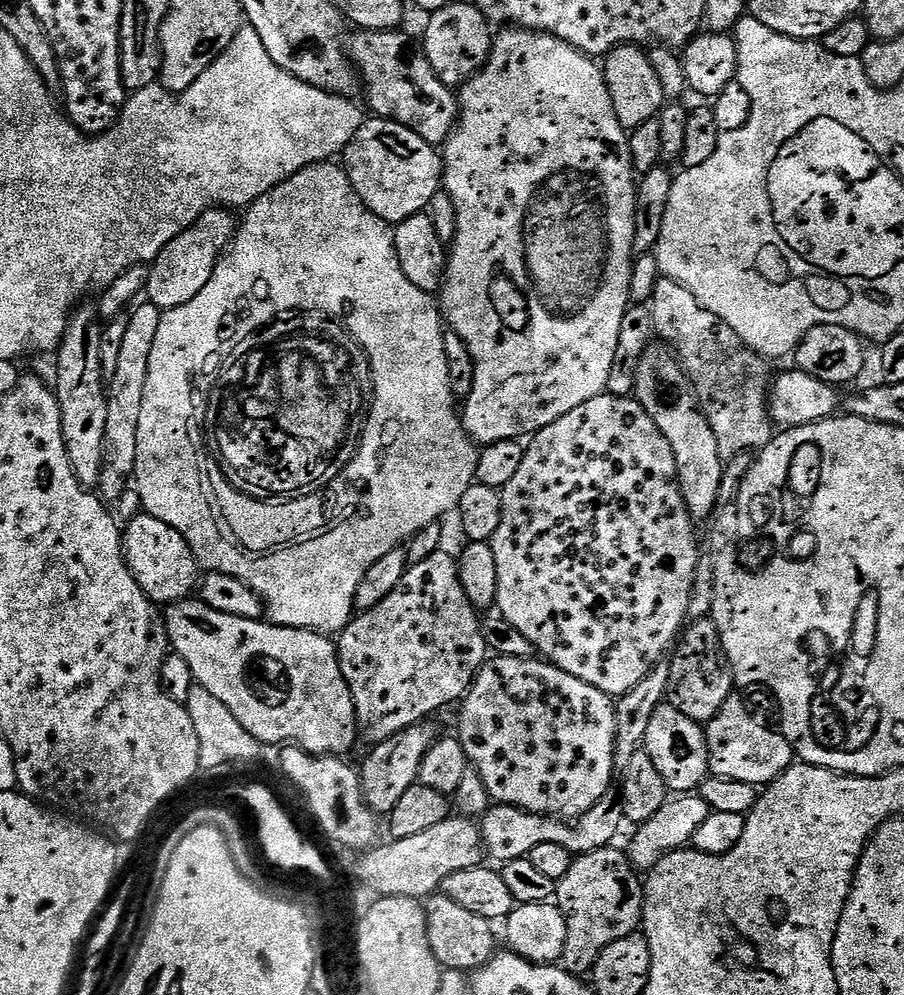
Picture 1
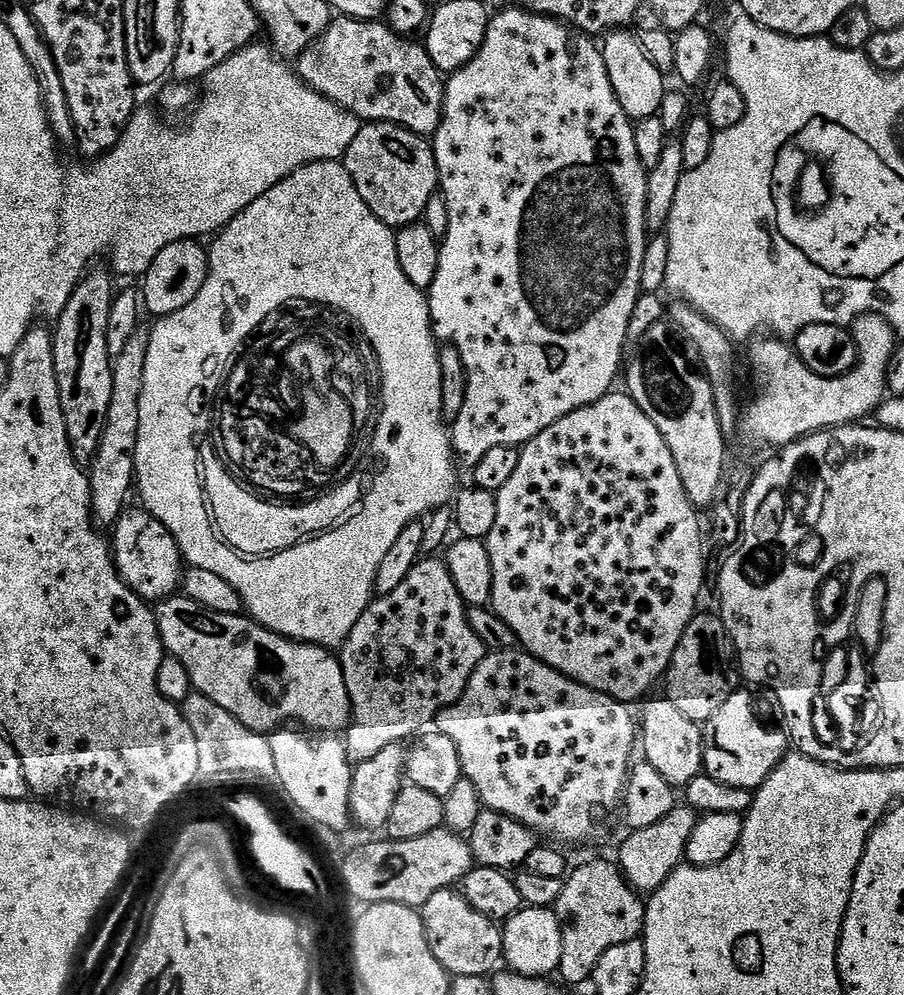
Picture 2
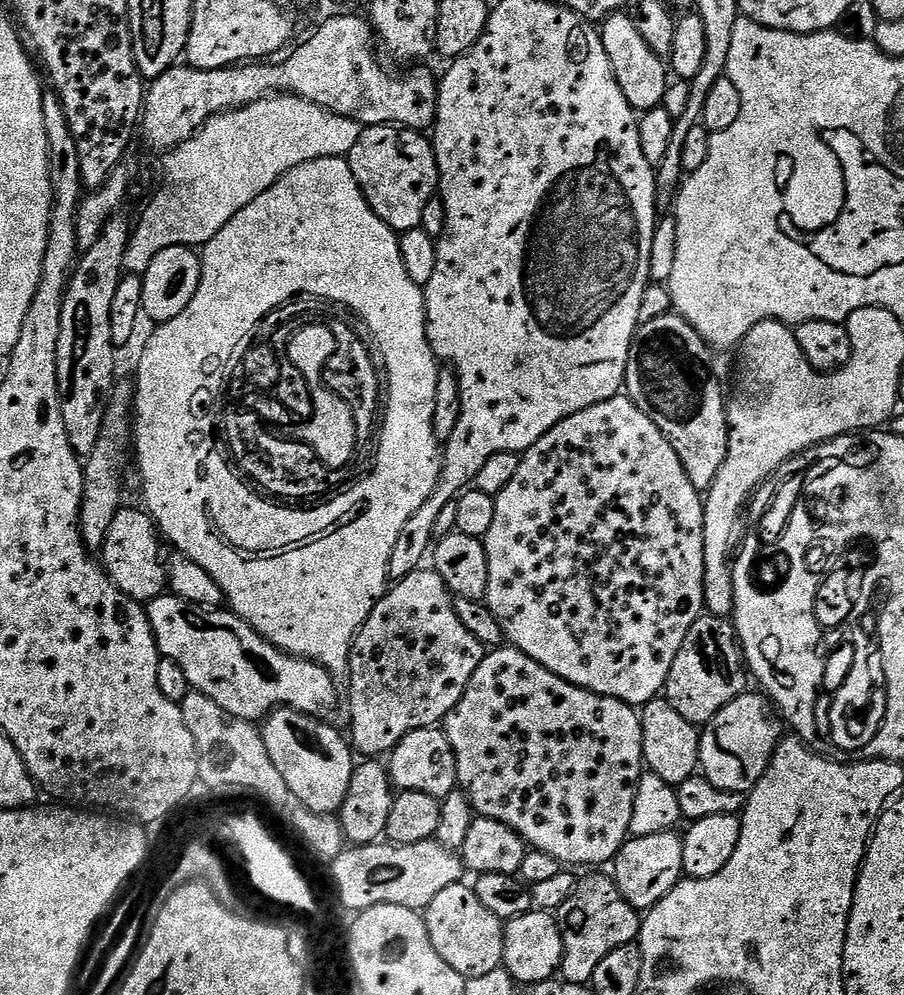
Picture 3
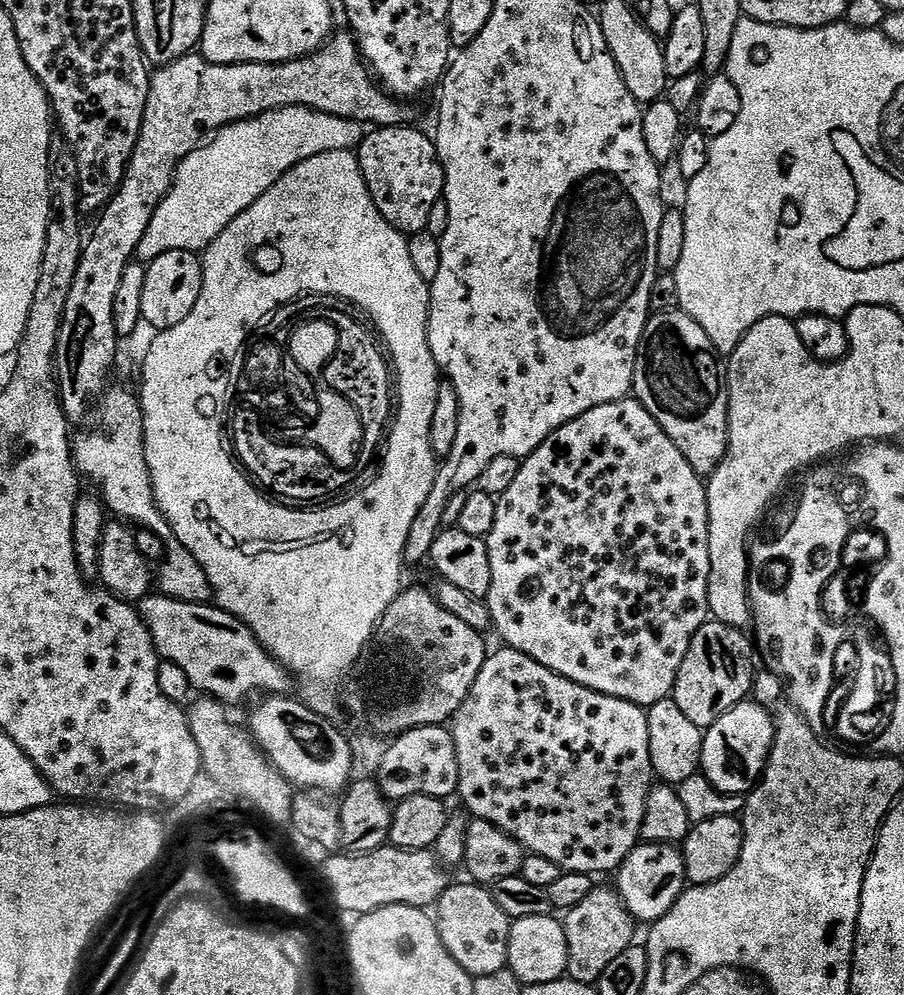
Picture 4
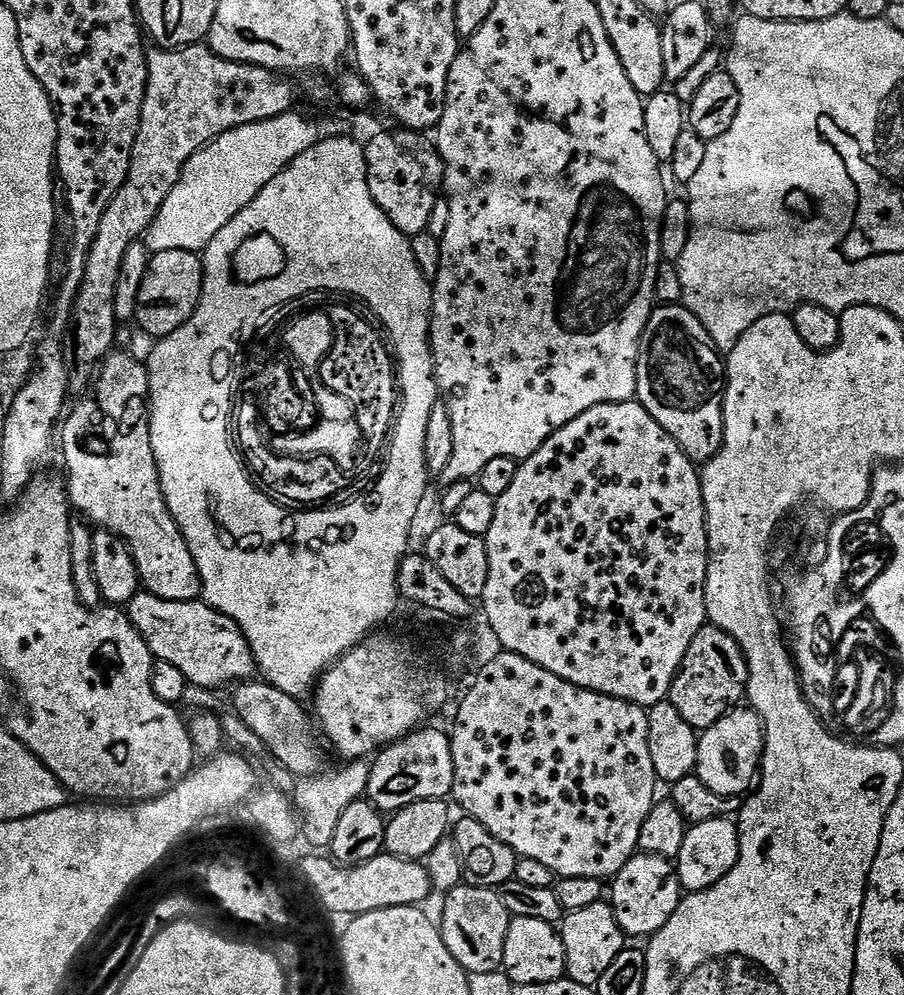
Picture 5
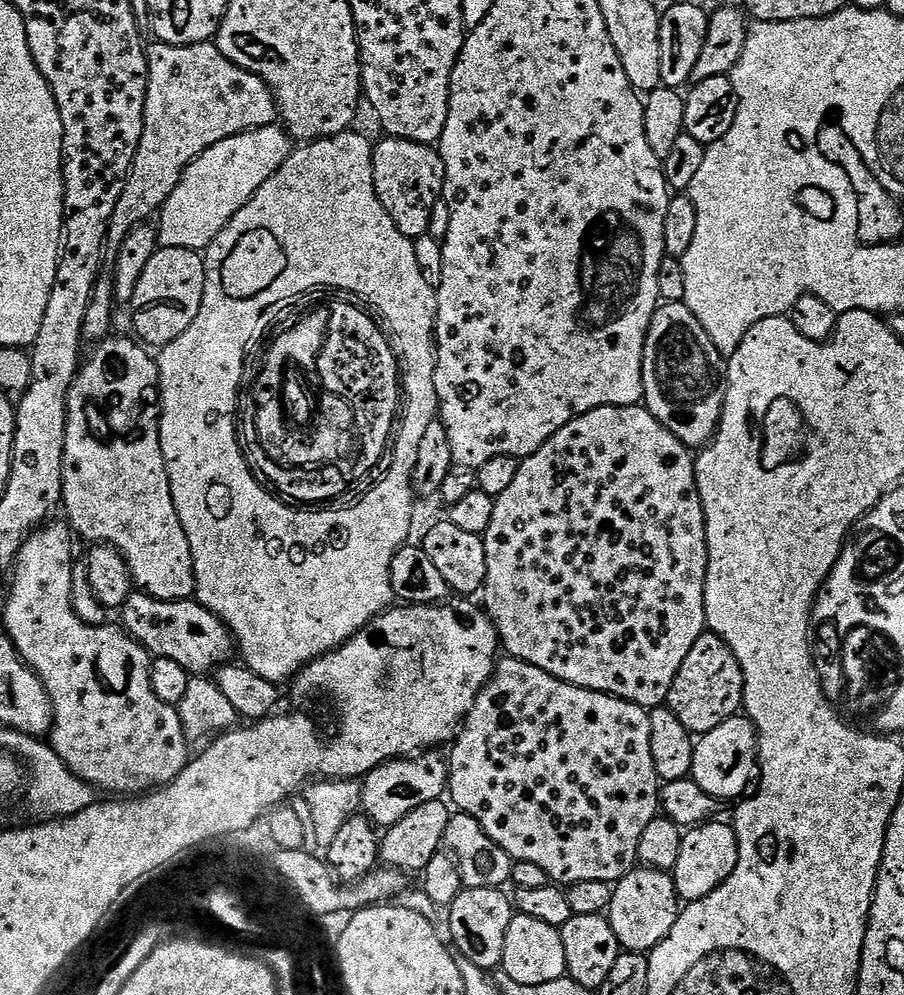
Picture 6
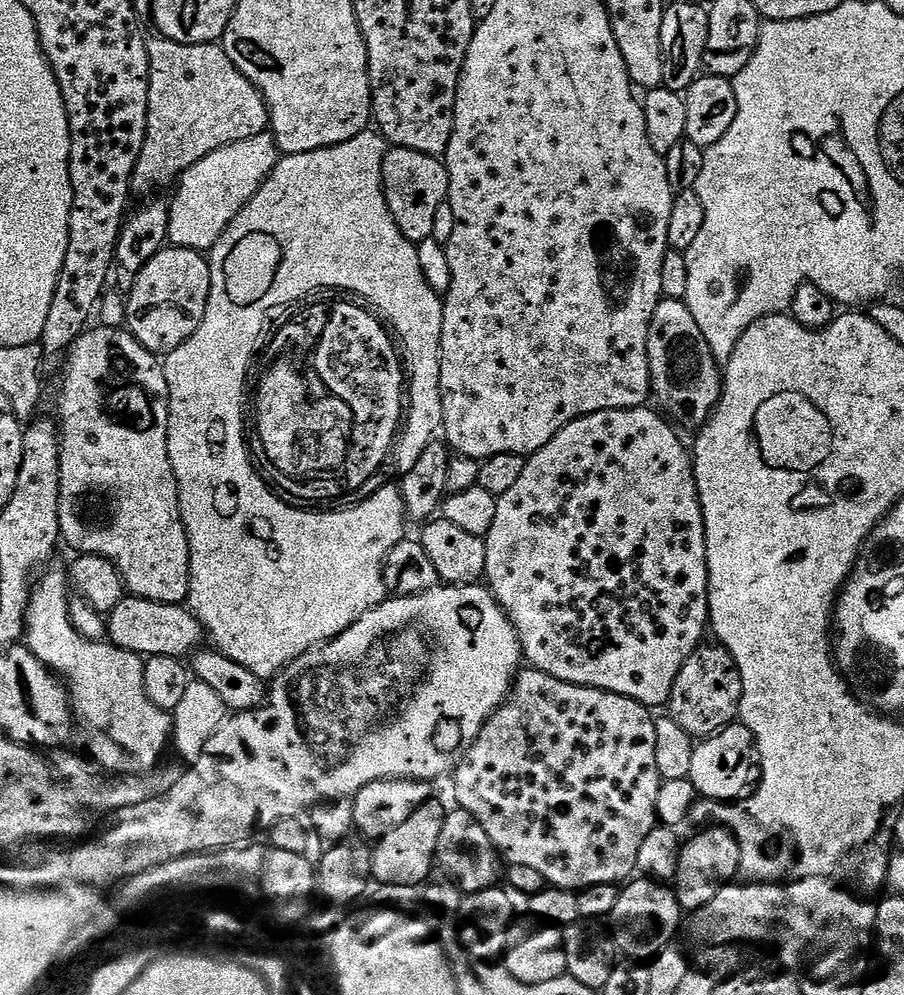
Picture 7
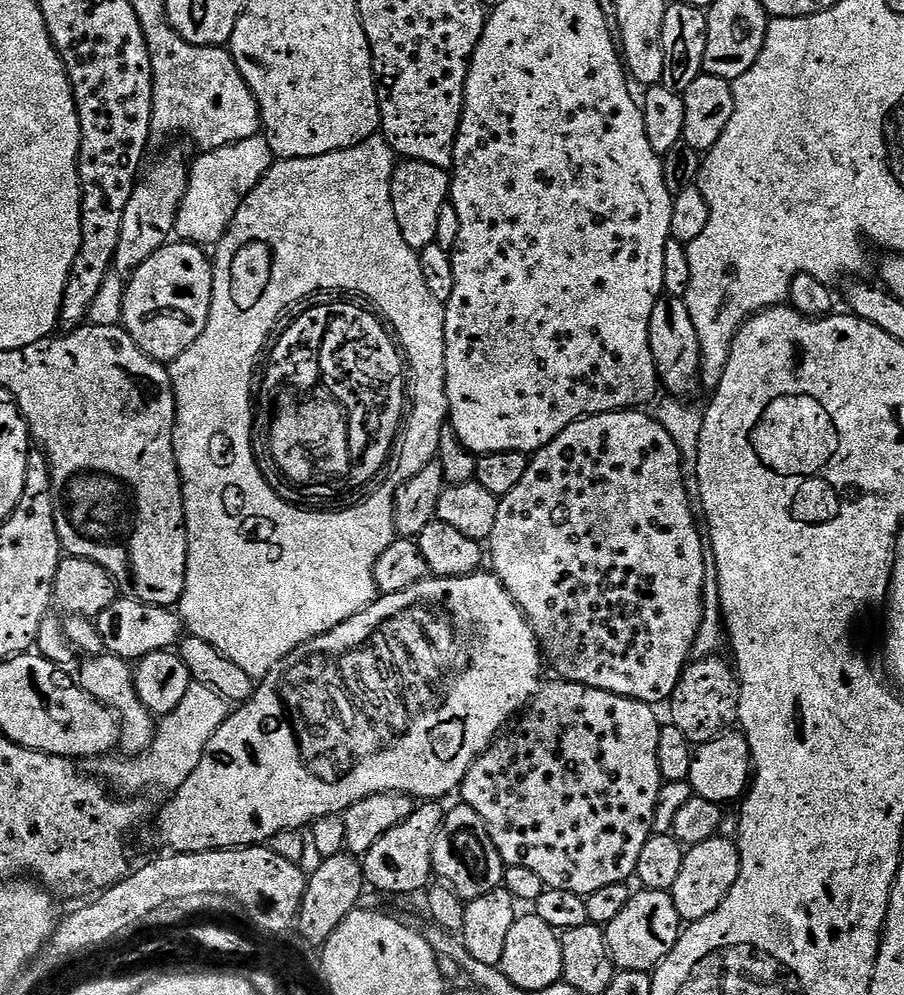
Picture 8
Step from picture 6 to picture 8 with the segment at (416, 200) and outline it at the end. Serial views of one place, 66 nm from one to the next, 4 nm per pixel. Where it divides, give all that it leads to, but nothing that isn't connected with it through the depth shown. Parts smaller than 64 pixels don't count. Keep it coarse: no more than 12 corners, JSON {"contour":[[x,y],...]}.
{"contour":[[401,159],[390,186],[398,230],[419,254],[436,242],[450,176]]}

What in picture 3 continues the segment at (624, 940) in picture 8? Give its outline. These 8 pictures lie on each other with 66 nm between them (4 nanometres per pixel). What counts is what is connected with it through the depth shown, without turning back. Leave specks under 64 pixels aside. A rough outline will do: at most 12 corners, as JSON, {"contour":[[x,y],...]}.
{"contour":[[679,831],[625,840],[614,879],[630,906],[662,902],[684,876]]}

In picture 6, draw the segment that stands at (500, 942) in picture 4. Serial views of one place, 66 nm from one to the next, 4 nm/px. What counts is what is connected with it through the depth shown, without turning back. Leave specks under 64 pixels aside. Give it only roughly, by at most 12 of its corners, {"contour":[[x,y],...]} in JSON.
{"contour":[[466,888],[447,908],[463,959],[499,969],[514,915],[507,891]]}

